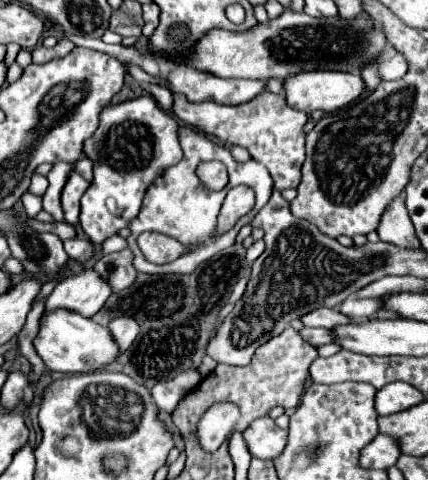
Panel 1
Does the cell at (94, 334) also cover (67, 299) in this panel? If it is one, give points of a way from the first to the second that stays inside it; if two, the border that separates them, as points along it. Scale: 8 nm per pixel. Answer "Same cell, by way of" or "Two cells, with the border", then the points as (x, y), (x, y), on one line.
Two cells, with the border (43, 317), (49, 315), (51, 312), (56, 312), (57, 310), (63, 309), (66, 311), (76, 312), (78, 315), (84, 316), (85, 318), (95, 318)

